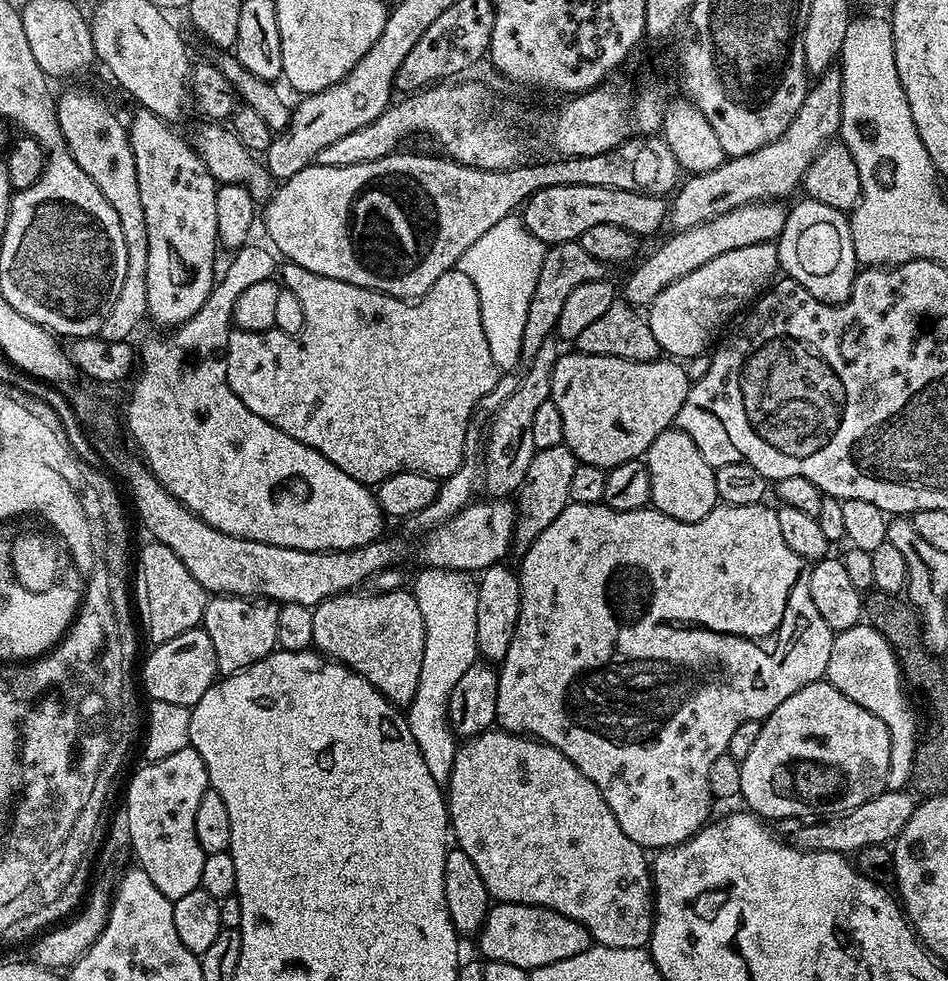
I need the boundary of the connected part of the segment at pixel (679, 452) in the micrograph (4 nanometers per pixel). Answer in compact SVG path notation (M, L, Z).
M673 426L658 434L658 438L650 442L646 463L650 474L650 504L662 514L678 518L682 522L698 522L716 507L716 469L708 465L702 454L698 454L698 446L690 442L690 434L686 434L681 428Z

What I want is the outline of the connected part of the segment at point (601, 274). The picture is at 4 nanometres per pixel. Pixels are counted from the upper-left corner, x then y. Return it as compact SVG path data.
M579 240L553 244L545 251L542 258L542 270L538 270L538 282L534 282L534 295L530 297L530 310L526 310L526 330L522 330L521 361L531 362L534 354L538 354L542 342L549 340L556 332L556 323L562 314L562 306L566 306L566 298L571 292L578 290L578 286L582 286L586 282L598 282L605 279L609 275L608 272L610 272L609 265L604 264L598 258L594 258L594 254L588 253L587 250L582 250Z

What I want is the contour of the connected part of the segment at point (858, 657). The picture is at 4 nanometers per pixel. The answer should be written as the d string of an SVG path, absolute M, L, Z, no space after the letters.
M866 622L858 623L833 637L825 679L852 702L878 717L886 726L891 742L886 790L903 791L911 783L918 728L916 732L916 714L908 700L909 693L905 688L904 677L893 648L872 625Z

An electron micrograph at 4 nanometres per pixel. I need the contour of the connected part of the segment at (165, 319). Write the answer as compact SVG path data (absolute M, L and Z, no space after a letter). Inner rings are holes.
M145 108L135 111L126 127L146 214L148 316L161 324L161 329L171 330L202 310L218 276L218 213L214 210L218 183L196 148L189 141L187 144L169 121Z

